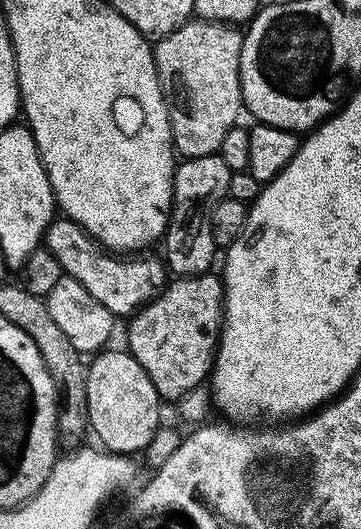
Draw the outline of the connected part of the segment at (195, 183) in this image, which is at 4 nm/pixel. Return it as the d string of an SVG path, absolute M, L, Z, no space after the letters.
M220 155L211 157L187 157L176 166L173 174L173 206L169 209L169 226L165 228L163 261L170 274L178 278L195 277L198 273L208 273L214 268L213 256L218 256L219 247L215 235L211 235L211 215L219 202L224 201L229 192L231 170L223 163Z

